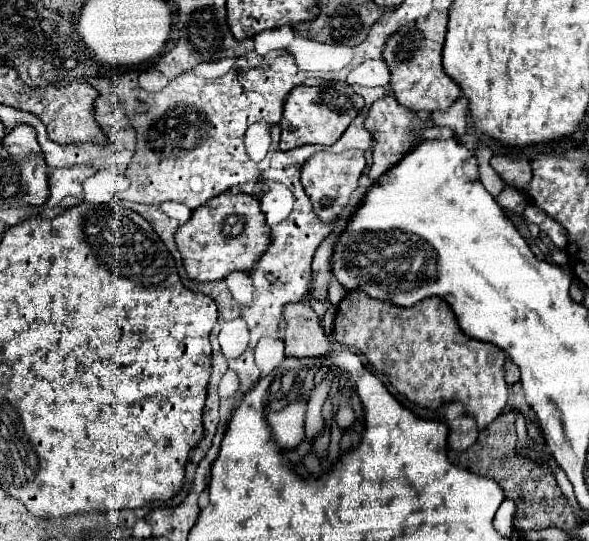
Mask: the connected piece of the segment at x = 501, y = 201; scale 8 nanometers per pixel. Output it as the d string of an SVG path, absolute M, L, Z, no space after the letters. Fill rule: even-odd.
M506 186L495 200L503 209L508 209L519 216L523 216L527 205L524 195L510 186Z

